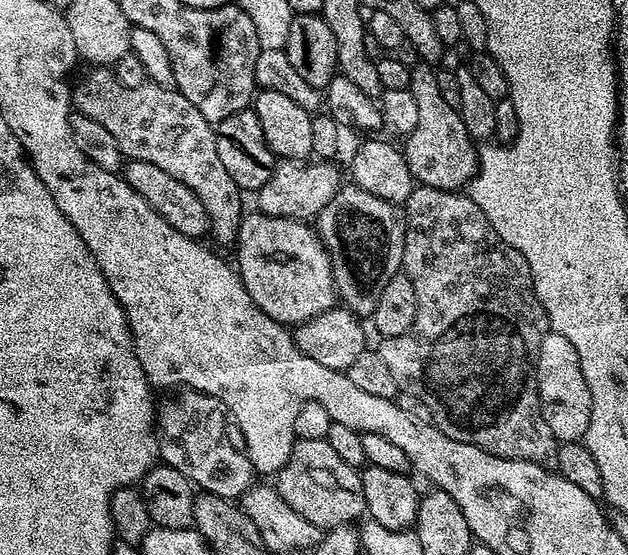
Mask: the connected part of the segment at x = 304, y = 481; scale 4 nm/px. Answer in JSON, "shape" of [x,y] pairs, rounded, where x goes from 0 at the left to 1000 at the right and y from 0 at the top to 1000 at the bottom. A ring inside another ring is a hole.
{"shape":[[[473,791],[455,838],[438,858],[436,876],[468,924],[481,924],[487,939],[513,953],[565,944],[565,935],[581,926],[573,849],[551,838],[551,831],[525,809],[521,791]]]}

